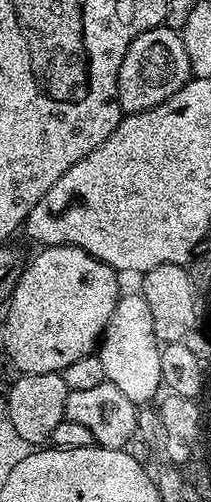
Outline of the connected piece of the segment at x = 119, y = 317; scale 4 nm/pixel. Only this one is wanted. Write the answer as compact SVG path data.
M139 292L122 293L99 343L105 381L115 384L115 388L119 388L127 400L138 404L151 403L149 401L153 397L158 397L157 390L162 389L159 372L161 348L162 343L155 336L155 324L151 324L151 308L147 308L147 300Z

